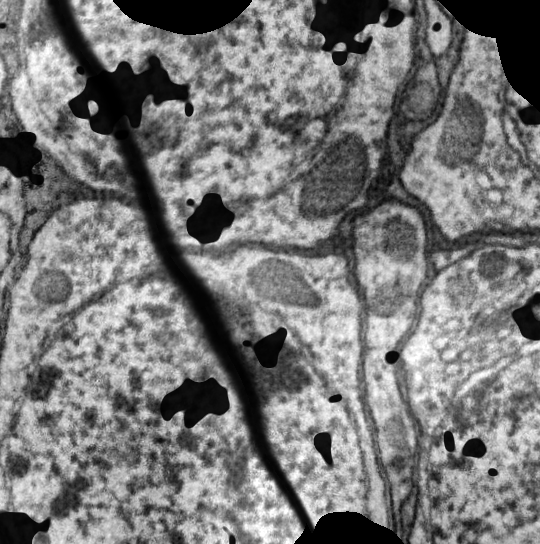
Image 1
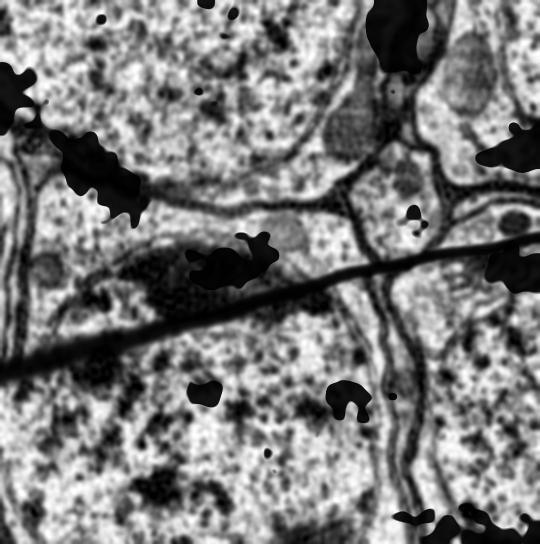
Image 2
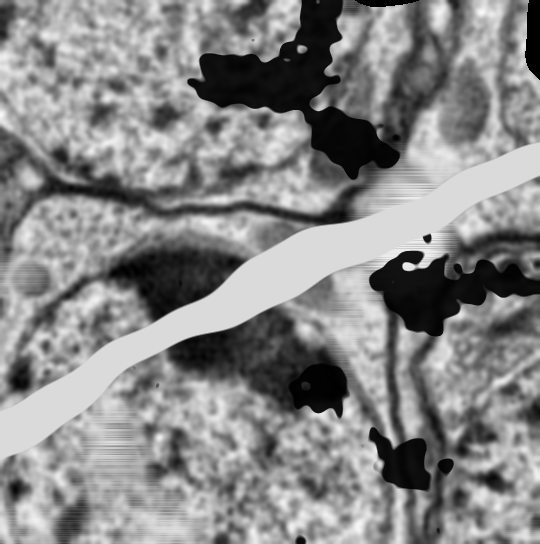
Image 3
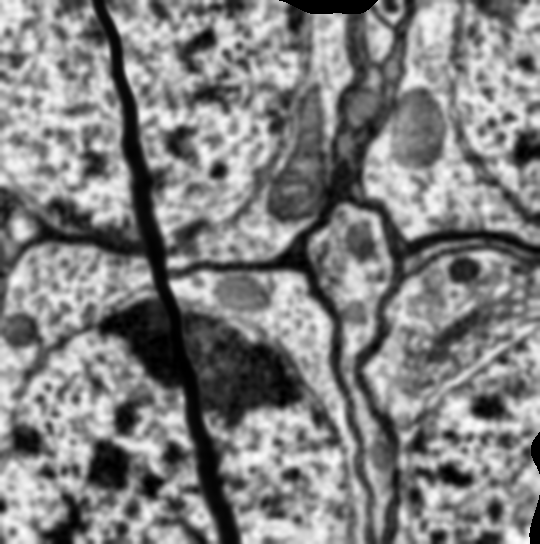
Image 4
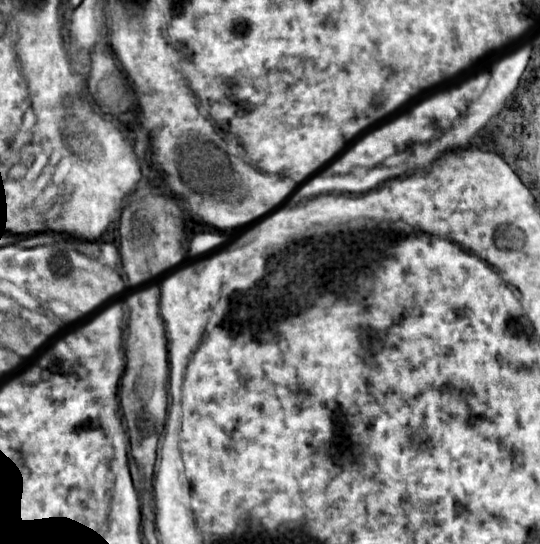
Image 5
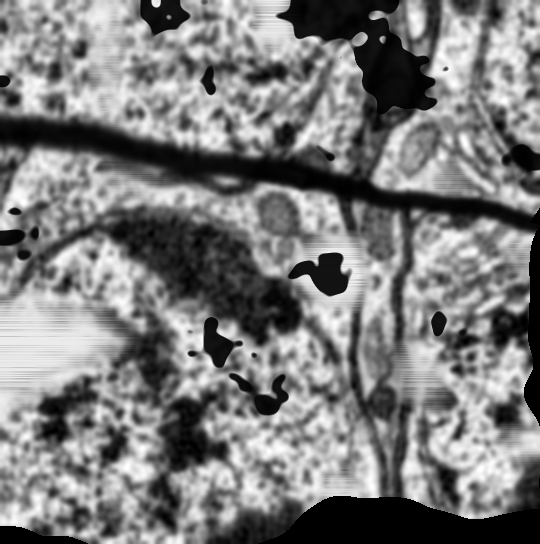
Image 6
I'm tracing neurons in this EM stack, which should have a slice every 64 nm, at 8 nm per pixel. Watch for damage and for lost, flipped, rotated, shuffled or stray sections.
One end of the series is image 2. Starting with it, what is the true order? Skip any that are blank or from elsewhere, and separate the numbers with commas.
2, 4, 3, 1, 5, 6

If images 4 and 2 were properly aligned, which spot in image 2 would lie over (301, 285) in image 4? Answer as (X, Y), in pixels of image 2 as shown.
(350, 230)

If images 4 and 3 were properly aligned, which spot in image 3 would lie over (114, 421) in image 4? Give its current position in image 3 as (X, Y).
(127, 404)

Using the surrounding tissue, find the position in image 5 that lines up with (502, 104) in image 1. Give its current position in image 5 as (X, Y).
(33, 97)

